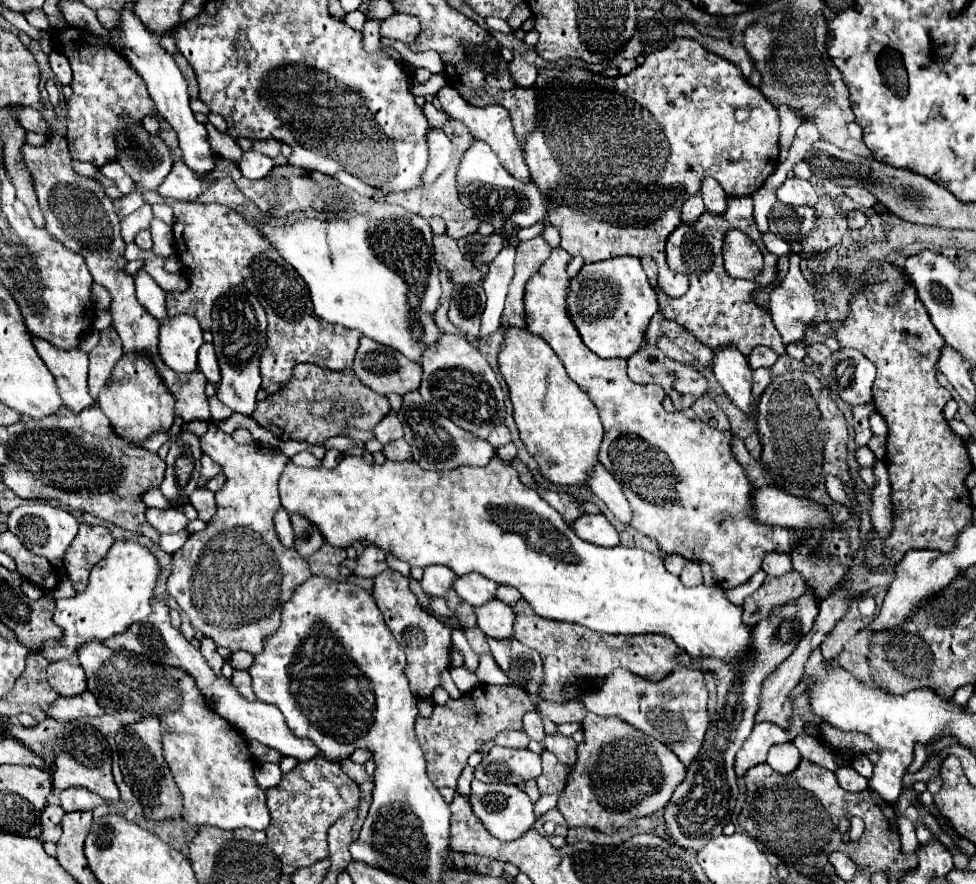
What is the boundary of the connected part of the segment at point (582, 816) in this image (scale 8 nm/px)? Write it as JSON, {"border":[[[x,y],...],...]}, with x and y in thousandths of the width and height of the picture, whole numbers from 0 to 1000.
{"border":[[[602,807],[596,816],[596,822],[598,822],[598,838],[592,843],[592,861],[584,874],[584,886],[580,895],[572,904],[572,915],[582,929],[582,936],[600,933],[619,942],[627,942],[639,936],[639,931],[645,926],[654,926],[654,924],[678,917],[684,904],[689,902],[689,895],[693,893],[693,888],[697,888],[697,881],[701,881],[703,870],[699,861],[680,840],[660,831],[658,827],[639,818],[637,813],[631,813],[631,811],[621,813],[621,811]]]}

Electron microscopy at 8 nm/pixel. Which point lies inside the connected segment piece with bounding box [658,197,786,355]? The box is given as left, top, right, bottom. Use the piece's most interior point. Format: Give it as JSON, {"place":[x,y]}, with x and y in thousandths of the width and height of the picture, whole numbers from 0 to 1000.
{"place":[737,351]}

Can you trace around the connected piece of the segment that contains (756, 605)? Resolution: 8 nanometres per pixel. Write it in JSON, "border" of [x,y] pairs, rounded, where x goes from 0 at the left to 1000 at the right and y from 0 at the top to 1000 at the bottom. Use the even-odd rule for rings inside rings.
{"border":[[[814,644],[801,653],[787,650],[781,664],[762,678],[762,702],[766,702],[766,707],[775,707],[779,700],[787,698],[793,687],[807,682],[809,678],[818,678],[824,666],[826,660]]]}

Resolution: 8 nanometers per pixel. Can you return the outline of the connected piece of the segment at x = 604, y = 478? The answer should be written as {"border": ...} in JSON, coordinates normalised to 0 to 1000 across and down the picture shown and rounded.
{"border":[[[613,524],[607,533],[607,537],[602,540],[602,551],[607,553],[607,558],[611,562],[615,562],[623,576],[631,583],[633,589],[637,592],[645,592],[648,587],[648,576],[635,553],[635,549],[631,546],[631,542],[617,528],[617,524]]]}

